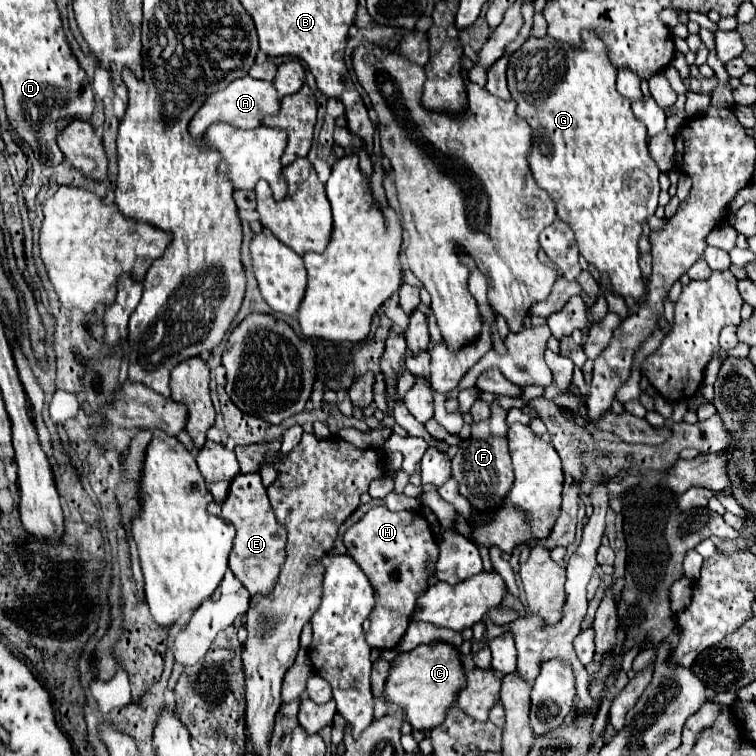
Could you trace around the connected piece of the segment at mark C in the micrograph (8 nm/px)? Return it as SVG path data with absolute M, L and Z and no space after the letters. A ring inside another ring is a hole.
M432 642L402 652L392 660L384 696L390 704L404 708L404 718L414 730L432 730L442 722L442 716L446 716L446 710L456 702L456 694L464 686L466 674L458 648L448 642Z

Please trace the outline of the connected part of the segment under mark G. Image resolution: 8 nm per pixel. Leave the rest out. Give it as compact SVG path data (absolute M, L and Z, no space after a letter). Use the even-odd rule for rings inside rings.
M582 32L582 46L562 44L550 36L530 36L508 62L508 90L518 102L518 116L532 128L530 168L542 190L550 194L558 218L568 224L578 242L580 254L600 272L608 272L614 294L634 296L638 302L646 296L646 284L638 266L638 236L642 222L658 206L658 166L648 152L646 126L632 114L630 100L618 96L616 66L608 58L606 44L592 34Z

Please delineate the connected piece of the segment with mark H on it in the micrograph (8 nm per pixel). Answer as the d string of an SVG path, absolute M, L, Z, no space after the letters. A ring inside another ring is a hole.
M376 506L370 508L364 518L344 534L344 544L378 594L368 616L370 630L366 634L366 642L372 648L390 650L402 640L412 618L414 602L418 594L428 588L426 578L432 576L432 566L438 558L438 546L428 522L420 516L420 512L390 512L386 506Z

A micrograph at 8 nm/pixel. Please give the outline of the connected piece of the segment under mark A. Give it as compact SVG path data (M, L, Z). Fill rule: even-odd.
M250 76L238 78L234 80L230 86L226 86L220 92L214 92L204 104L202 108L194 114L194 118L190 120L190 134L192 136L202 136L208 126L216 124L216 122L228 122L234 124L236 128L256 128L260 126L264 116L276 116L280 112L280 98L274 92L274 84L266 82L266 80L256 80Z

